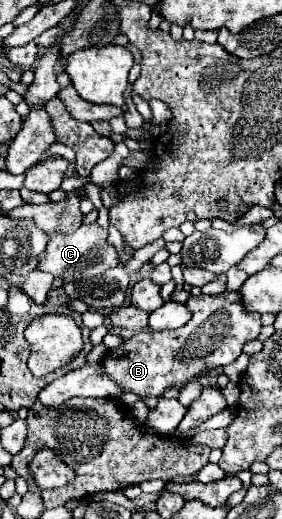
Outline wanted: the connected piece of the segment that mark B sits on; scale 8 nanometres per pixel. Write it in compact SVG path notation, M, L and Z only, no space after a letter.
M222 292L218 296L202 294L198 298L190 296L186 308L192 318L182 328L168 332L140 330L126 338L118 348L108 350L102 358L102 370L122 392L132 392L140 400L150 396L160 398L166 388L180 388L208 370L232 364L242 354L242 346L248 340L254 340L262 328L260 314L246 314L242 304L238 304L238 292Z

